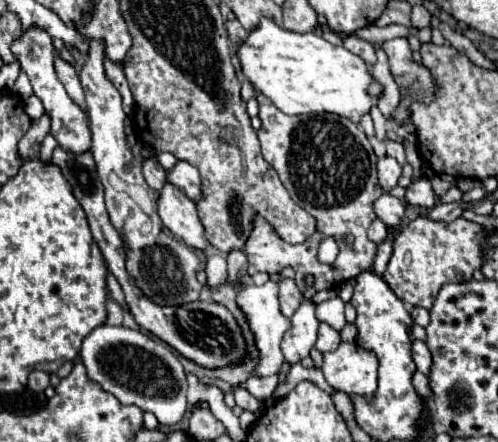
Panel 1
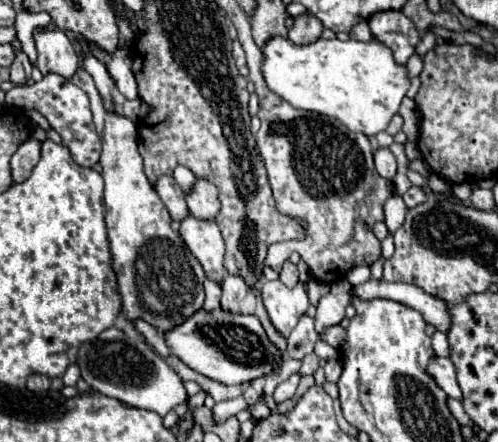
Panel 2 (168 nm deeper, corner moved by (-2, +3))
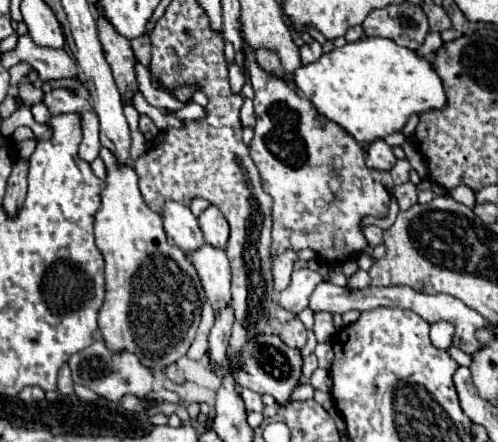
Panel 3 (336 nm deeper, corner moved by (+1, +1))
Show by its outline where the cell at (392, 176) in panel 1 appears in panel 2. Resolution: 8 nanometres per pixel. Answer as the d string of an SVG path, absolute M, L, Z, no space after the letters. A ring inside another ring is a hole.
M378 148L374 152L374 164L376 164L376 170L378 170L378 174L382 178L386 178L386 180L394 178L394 174L396 174L396 158L388 148Z

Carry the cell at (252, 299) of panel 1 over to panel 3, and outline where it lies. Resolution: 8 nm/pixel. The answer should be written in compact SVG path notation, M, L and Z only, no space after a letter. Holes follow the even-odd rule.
M301 268L295 270L291 276L291 284L287 286L287 290L279 292L277 304L281 308L287 308L289 312L299 314L303 308L309 306L309 294L315 290L315 286L323 282L323 276L315 270L309 268Z

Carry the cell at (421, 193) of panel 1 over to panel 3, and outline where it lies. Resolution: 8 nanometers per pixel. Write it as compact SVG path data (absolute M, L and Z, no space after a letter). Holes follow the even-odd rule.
M405 182L401 186L393 186L391 188L395 198L397 198L397 204L401 210L409 210L413 204L417 204L417 190L415 190L415 184L411 182Z

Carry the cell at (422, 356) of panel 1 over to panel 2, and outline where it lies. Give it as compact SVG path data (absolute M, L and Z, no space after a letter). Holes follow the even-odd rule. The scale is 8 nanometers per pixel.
M432 358L430 360L430 366L428 366L428 372L432 372L432 378L440 384L440 388L450 396L450 398L456 398L456 400L464 400L462 396L462 390L458 386L458 380L456 380L456 370L454 370L454 364L450 358Z

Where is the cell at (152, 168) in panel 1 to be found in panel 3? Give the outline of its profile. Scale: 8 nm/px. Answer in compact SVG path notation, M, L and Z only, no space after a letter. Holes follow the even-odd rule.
M173 200L163 204L163 228L167 236L173 238L173 242L185 252L195 250L205 242L193 212L185 204Z

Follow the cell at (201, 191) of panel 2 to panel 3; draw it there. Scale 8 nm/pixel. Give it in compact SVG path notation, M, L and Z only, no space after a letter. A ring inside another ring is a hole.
M211 204L209 208L205 208L201 212L199 226L201 226L201 232L203 232L207 244L213 244L217 248L225 248L227 236L229 236L229 224L215 204Z

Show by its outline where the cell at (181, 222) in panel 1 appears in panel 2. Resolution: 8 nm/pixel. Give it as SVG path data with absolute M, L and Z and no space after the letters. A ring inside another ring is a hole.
M188 216L184 224L180 224L180 238L188 246L188 250L202 264L206 276L218 284L224 280L224 240L216 222L204 224L194 216Z

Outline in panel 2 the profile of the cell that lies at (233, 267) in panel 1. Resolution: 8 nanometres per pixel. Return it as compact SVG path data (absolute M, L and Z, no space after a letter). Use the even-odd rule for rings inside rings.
M226 274L222 282L222 302L220 302L222 310L240 314L240 302L246 298L246 294L248 294L248 286L244 284L242 276Z

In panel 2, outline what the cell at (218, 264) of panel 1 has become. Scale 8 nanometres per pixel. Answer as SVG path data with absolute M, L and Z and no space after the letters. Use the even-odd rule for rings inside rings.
M206 280L206 282L204 282L204 290L206 290L204 310L206 310L206 312L212 312L214 308L220 306L220 294L222 294L222 288L220 288L216 282Z

